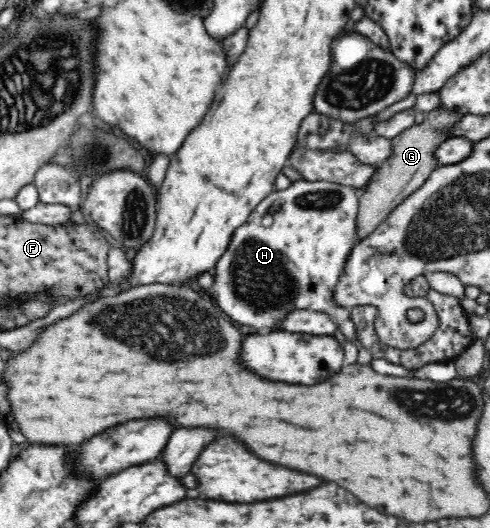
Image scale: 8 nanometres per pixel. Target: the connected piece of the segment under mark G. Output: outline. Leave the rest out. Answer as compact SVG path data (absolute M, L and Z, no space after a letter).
M438 106L424 114L419 125L415 124L390 141L391 151L389 157L379 163L377 173L373 175L373 181L367 185L367 189L359 197L359 210L357 215L357 241L369 235L380 223L383 223L391 212L401 203L404 203L409 195L417 191L429 175L440 166L435 151L439 149L447 139L453 138L454 128L461 124L463 112L452 111Z

